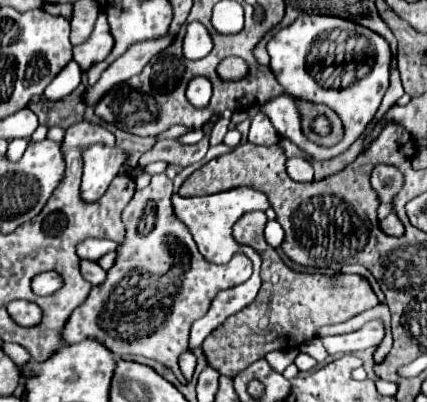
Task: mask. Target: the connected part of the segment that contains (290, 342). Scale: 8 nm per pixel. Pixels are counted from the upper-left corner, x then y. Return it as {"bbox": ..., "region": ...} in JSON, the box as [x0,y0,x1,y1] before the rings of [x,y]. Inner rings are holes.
{"bbox":[203,211,379,377],"region":[[[251,211],[245,213],[233,225],[233,237],[237,239],[237,243],[251,245],[263,259],[261,265],[263,285],[261,291],[257,293],[257,299],[249,303],[249,307],[243,307],[239,313],[231,315],[225,323],[221,323],[221,327],[217,327],[217,331],[213,331],[203,343],[203,351],[209,365],[227,377],[235,377],[245,367],[265,357],[273,349],[301,347],[305,341],[315,337],[315,331],[319,327],[347,321],[349,317],[365,309],[371,309],[379,303],[367,279],[359,275],[341,275],[339,279],[335,279],[321,273],[309,275],[289,269],[281,261],[277,251],[265,241],[263,237],[265,223],[267,215],[263,211]]]}

